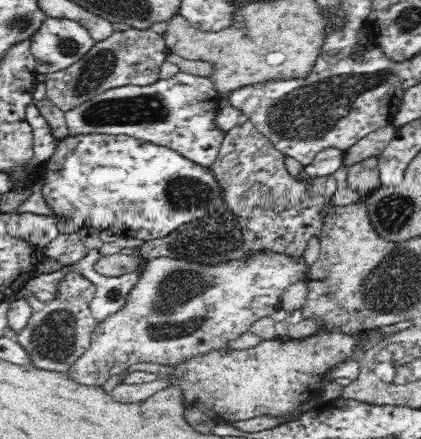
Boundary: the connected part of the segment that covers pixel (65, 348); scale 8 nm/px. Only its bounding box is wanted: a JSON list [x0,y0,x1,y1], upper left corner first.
[17,270,97,373]

